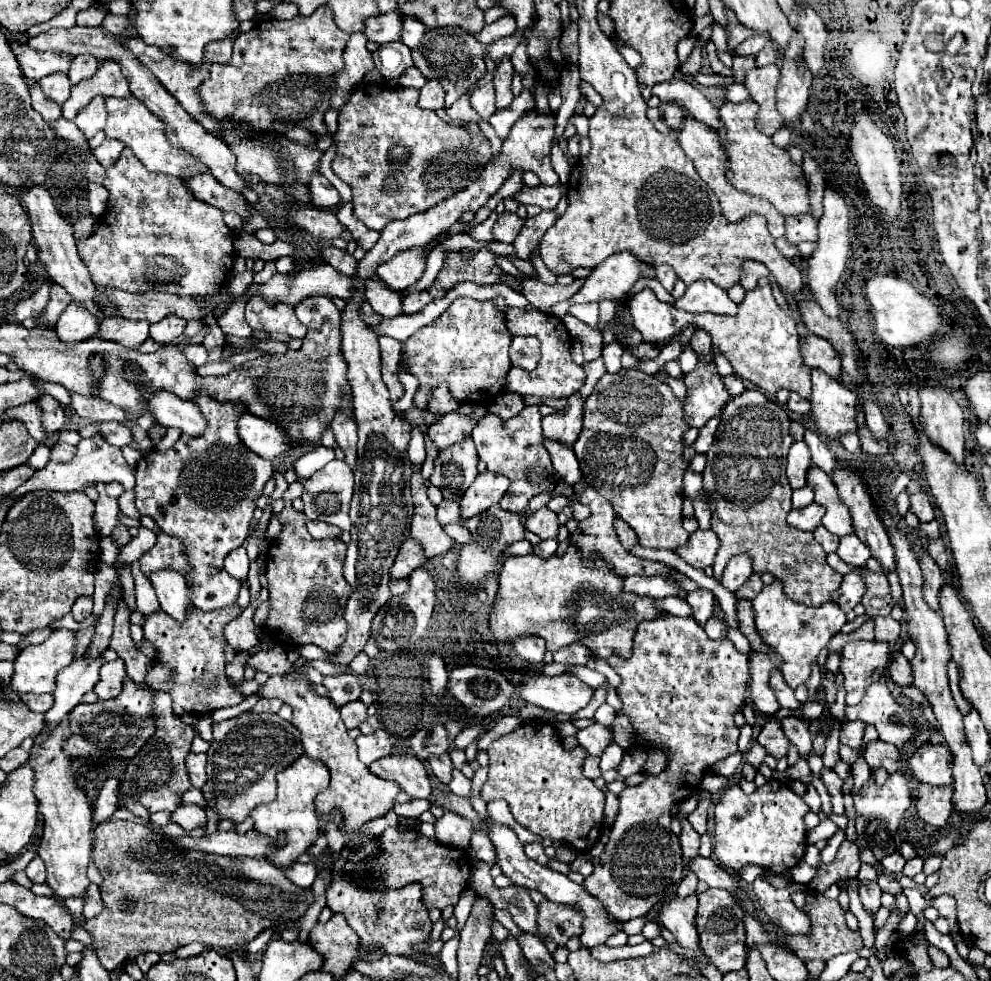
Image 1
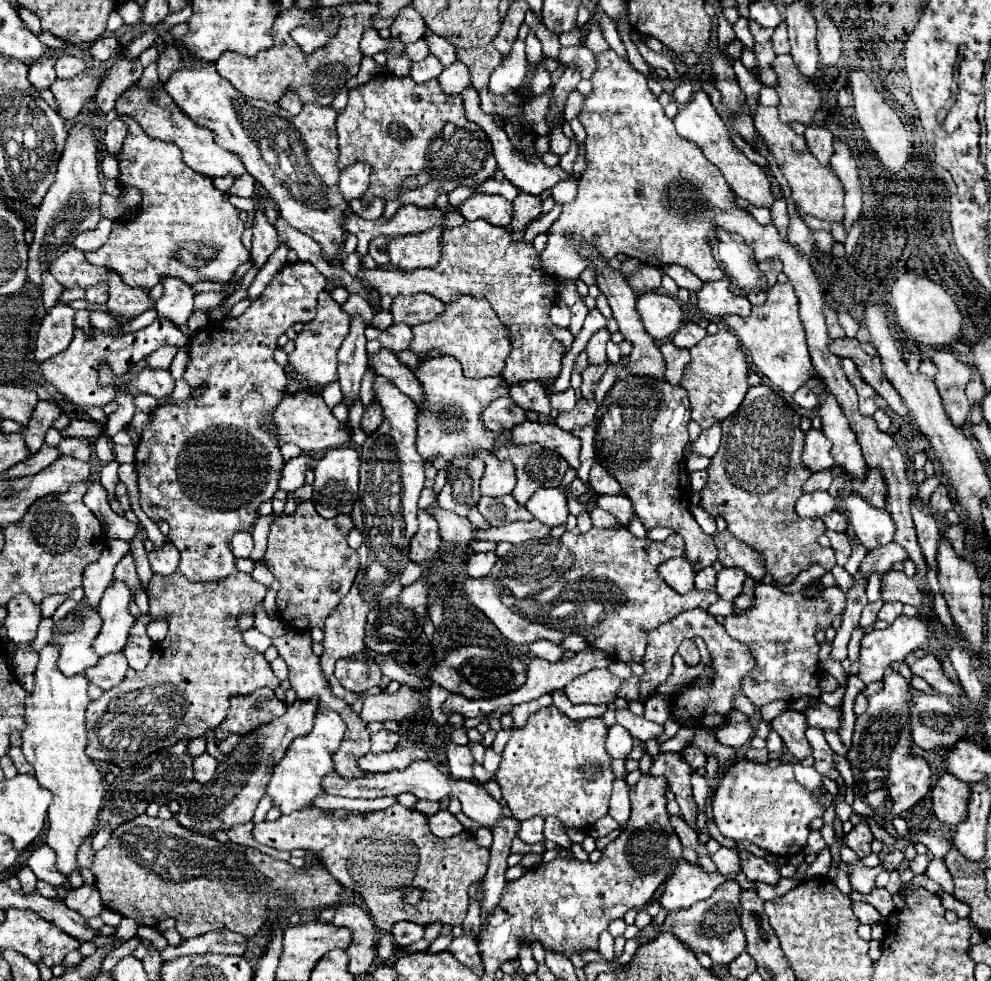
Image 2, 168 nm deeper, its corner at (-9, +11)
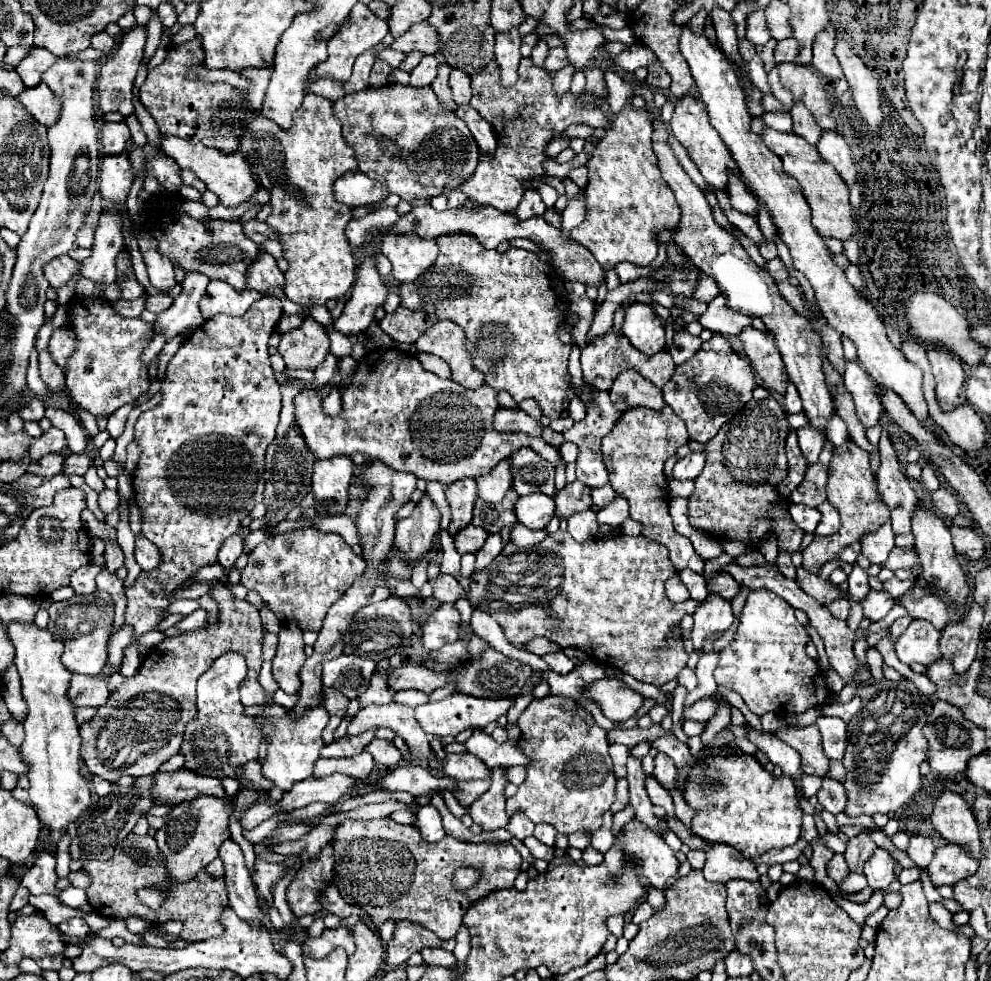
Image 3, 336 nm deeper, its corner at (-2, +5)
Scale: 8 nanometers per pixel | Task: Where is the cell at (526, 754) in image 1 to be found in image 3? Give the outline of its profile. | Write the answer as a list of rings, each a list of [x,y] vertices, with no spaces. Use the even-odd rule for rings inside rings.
[[[549,694],[541,700],[533,700],[523,714],[519,716],[521,740],[519,746],[523,752],[533,760],[527,766],[527,778],[519,786],[517,794],[507,800],[507,814],[523,812],[533,824],[551,824],[557,832],[573,834],[573,832],[595,832],[601,826],[601,816],[609,810],[615,802],[615,784],[617,778],[613,776],[613,764],[609,758],[609,742],[603,728],[599,728],[593,716],[581,708],[575,698],[569,696],[555,696]]]

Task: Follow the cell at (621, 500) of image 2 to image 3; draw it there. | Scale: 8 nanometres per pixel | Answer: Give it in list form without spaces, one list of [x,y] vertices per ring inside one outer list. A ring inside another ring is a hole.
[[[607,482],[607,486],[593,488],[593,490],[591,490],[591,498],[593,498],[593,504],[595,504],[595,506],[605,508],[605,506],[615,498],[615,492],[613,492],[613,488],[611,488],[609,482]]]

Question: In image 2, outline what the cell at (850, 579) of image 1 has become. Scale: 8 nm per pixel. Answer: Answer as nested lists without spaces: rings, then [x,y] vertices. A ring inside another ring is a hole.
[[[890,542],[886,546],[880,546],[880,548],[874,548],[872,552],[868,552],[868,556],[862,560],[858,570],[862,572],[864,580],[868,580],[874,572],[878,576],[886,574],[888,570],[892,570],[892,566],[896,562],[904,562],[904,558],[908,558],[908,552],[902,546],[898,546],[896,542]]]

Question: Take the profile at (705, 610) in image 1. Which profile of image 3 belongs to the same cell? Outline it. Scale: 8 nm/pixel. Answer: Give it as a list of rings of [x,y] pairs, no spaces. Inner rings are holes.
[[[681,570],[679,572],[679,578],[689,588],[693,600],[705,600],[707,598],[709,592],[707,592],[707,584],[705,584],[705,578],[703,576],[695,574],[693,570]]]

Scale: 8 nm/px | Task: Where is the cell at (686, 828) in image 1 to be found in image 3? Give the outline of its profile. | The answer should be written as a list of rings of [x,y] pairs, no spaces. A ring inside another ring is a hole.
[[[657,754],[655,756],[655,778],[661,782],[661,786],[665,788],[675,788],[677,782],[675,782],[675,774],[677,774],[677,768],[673,764],[673,760],[667,756],[667,754]]]

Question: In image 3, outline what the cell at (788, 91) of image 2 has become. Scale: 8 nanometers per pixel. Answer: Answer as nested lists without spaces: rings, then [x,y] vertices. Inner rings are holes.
[[[783,62],[777,66],[781,82],[793,92],[793,98],[803,102],[817,118],[817,124],[825,130],[835,130],[837,122],[831,114],[831,102],[827,98],[825,84],[821,76],[807,66]]]

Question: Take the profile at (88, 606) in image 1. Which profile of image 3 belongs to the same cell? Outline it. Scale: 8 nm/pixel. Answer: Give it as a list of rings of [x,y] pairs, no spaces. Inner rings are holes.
[[[87,564],[87,566],[81,566],[77,572],[73,572],[73,578],[71,578],[71,588],[77,592],[77,594],[93,594],[97,588],[95,588],[95,576],[101,572],[103,566],[95,566],[95,564]]]

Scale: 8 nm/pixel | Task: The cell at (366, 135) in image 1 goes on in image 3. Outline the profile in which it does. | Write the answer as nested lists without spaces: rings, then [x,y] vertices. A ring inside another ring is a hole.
[[[389,84],[383,88],[365,88],[361,92],[343,96],[333,104],[335,114],[343,124],[343,138],[355,150],[361,172],[373,180],[385,182],[393,194],[399,194],[407,202],[417,198],[433,198],[447,190],[455,190],[473,176],[479,162],[479,148],[465,122],[453,112],[445,112],[437,102],[439,100],[431,86],[413,88]]]

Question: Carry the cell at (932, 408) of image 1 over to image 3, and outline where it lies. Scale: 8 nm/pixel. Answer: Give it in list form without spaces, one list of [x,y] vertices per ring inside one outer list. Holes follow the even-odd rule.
[[[929,348],[927,358],[931,364],[931,370],[935,374],[935,392],[941,408],[949,410],[957,404],[961,386],[965,382],[965,370],[961,360],[941,348]]]

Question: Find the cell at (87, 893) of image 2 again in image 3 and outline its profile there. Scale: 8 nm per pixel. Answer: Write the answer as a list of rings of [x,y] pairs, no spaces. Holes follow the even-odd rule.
[[[73,918],[73,920],[69,920],[69,922],[59,924],[59,930],[61,930],[65,936],[69,936],[69,938],[85,938],[85,936],[91,932],[89,926],[87,926],[87,922],[81,920],[81,918]]]

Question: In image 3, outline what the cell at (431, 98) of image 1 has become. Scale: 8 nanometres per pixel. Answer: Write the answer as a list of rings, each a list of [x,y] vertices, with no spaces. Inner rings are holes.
[[[453,70],[449,78],[451,90],[453,90],[453,100],[457,104],[467,104],[471,100],[471,78],[463,70]]]

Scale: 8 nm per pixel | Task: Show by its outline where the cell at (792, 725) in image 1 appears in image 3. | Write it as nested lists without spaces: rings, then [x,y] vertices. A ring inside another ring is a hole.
[[[823,778],[823,788],[819,790],[817,794],[819,802],[823,804],[823,808],[831,814],[839,814],[839,812],[845,812],[845,804],[847,804],[847,794],[845,794],[845,788],[843,784],[835,782],[835,780],[829,780],[829,778]]]

